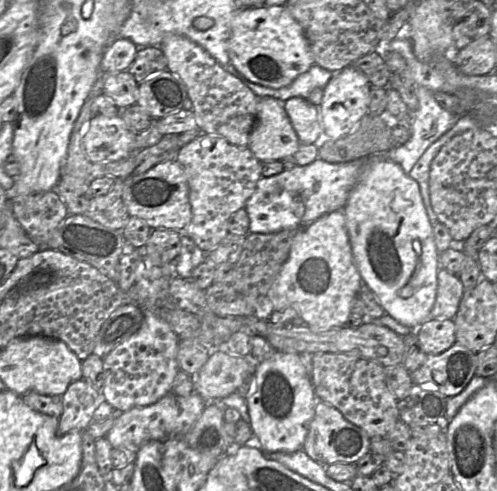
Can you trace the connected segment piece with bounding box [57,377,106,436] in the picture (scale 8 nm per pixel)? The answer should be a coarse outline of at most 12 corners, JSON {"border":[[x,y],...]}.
{"border":[[84,377],[63,398],[58,436],[85,431],[106,401]]}

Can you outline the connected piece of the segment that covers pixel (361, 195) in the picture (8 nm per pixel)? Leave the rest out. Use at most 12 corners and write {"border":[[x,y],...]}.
{"border":[[366,159],[343,208],[354,262],[416,332],[440,253],[419,184]]}

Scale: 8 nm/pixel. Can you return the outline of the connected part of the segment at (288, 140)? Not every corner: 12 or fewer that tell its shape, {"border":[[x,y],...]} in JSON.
{"border":[[260,98],[248,148],[261,162],[295,155],[301,142],[285,102]]}

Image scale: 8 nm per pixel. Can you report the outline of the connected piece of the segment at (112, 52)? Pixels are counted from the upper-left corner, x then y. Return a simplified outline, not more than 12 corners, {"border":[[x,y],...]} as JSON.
{"border":[[115,37],[103,54],[101,75],[128,70],[138,49]]}

